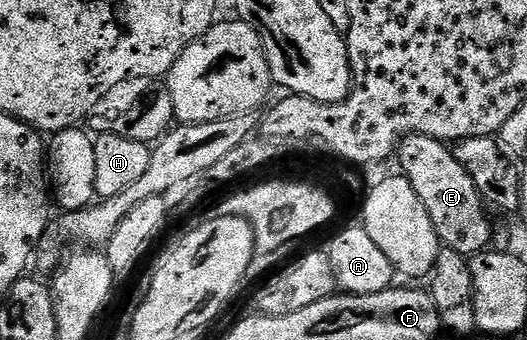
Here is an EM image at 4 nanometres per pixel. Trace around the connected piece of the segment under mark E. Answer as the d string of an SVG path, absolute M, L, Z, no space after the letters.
M413 132L398 144L397 160L402 167L399 168L401 175L406 177L412 190L416 190L420 202L424 202L424 210L428 210L428 218L432 218L432 226L445 247L467 258L491 247L487 205L476 190L476 182L472 182L468 170L460 166L449 143Z

